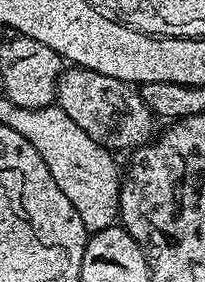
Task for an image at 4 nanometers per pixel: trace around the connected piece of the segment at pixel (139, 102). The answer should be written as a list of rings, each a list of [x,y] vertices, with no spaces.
[[[74,65],[64,69],[57,81],[55,103],[79,128],[85,129],[97,145],[112,153],[127,153],[141,147],[157,131],[155,115],[132,84],[117,77],[105,77],[105,73],[97,73],[93,69]]]

